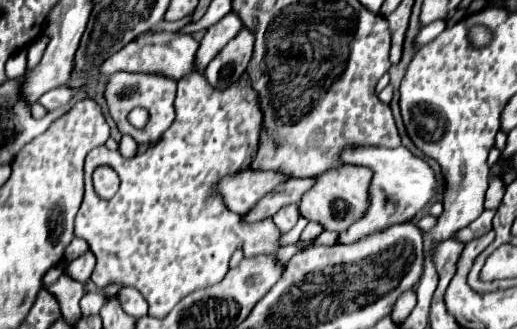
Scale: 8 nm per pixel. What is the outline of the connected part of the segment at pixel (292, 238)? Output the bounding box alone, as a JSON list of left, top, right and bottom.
[280,217,308,247]

